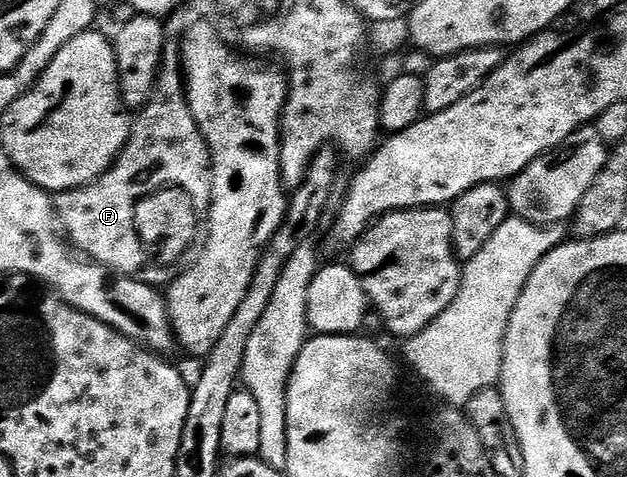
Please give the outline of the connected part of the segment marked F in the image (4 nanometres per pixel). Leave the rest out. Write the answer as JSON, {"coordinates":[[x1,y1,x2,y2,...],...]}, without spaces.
{"coordinates":[[168,44,159,65,155,92,150,101,138,110,127,146,119,152,119,158,111,169,93,183,54,194,55,216,66,240,76,250,79,248,78,252,88,262,102,265,108,271,116,269,119,277,166,287,175,280,176,270,148,262,135,230,135,205,142,197,148,197,158,189,174,187,189,194,196,210,210,209,210,167,211,152,207,150,207,140,201,135,187,102,180,46]]}

